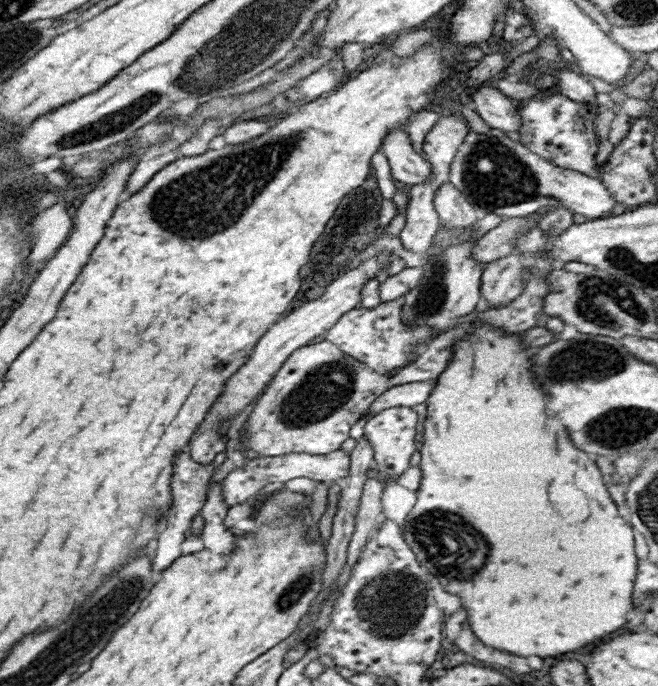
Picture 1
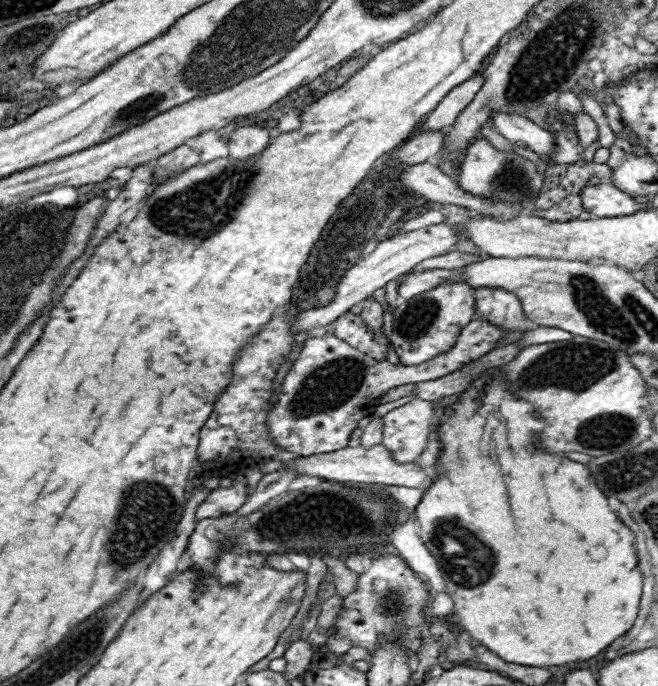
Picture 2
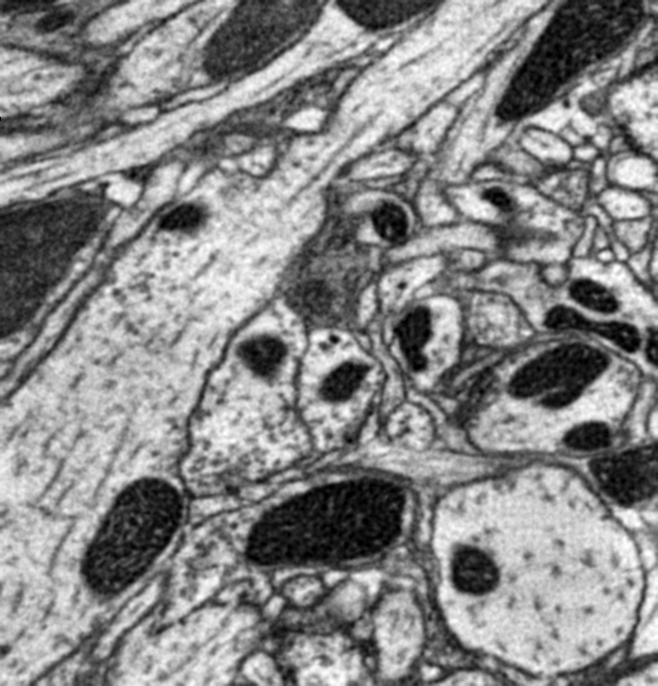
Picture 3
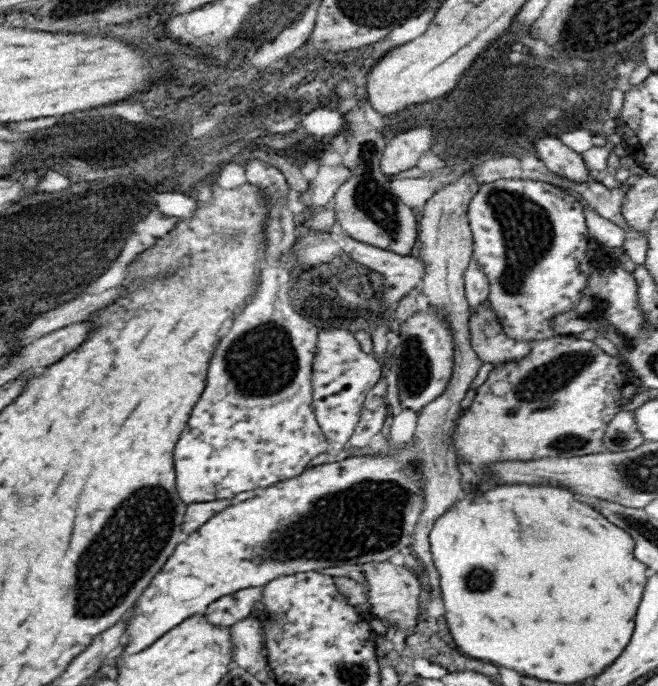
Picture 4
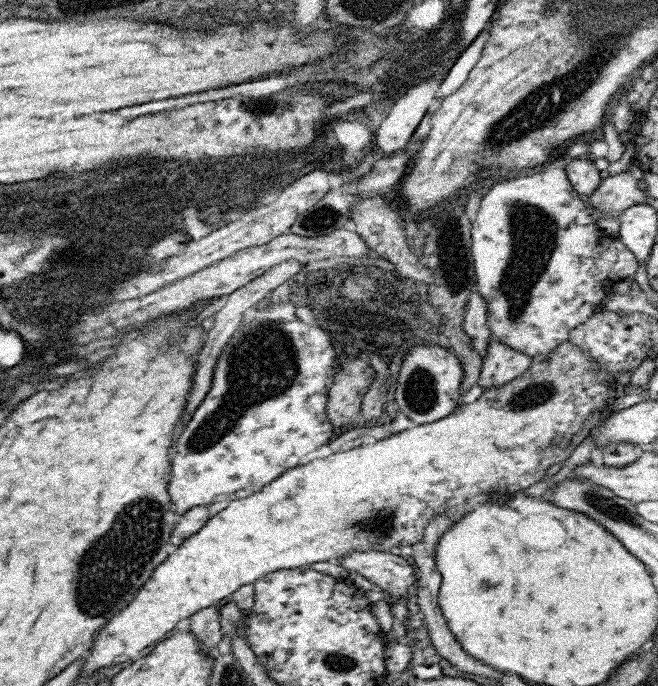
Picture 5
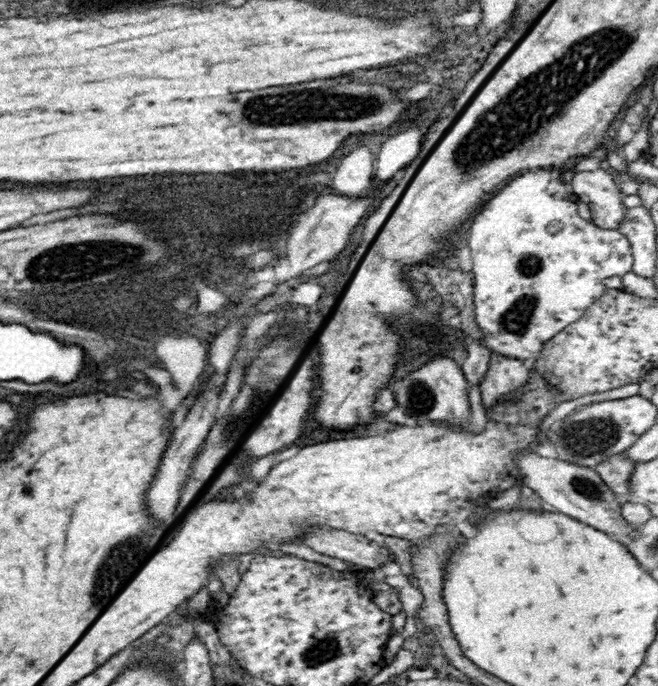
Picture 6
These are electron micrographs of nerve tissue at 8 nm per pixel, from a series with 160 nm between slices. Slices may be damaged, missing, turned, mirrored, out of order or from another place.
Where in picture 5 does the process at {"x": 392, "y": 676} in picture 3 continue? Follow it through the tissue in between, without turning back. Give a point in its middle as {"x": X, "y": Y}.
{"x": 392, "y": 574}

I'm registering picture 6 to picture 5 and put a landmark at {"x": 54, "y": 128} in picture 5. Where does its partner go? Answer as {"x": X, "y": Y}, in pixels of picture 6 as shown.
{"x": 58, "y": 131}

